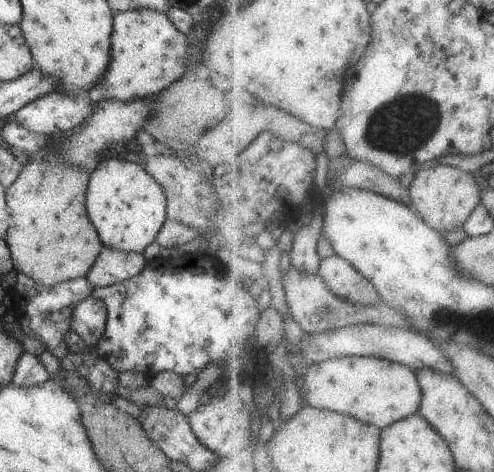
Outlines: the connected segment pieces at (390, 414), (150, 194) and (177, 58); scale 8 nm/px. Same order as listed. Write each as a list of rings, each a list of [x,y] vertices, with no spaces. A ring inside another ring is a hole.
[[[346,356],[313,363],[303,376],[308,405],[358,417],[384,429],[420,412],[425,392],[417,371],[410,365],[378,356]]]
[[[124,155],[118,158],[108,158],[100,162],[90,173],[85,192],[85,205],[88,218],[92,221],[100,242],[105,247],[131,253],[142,253],[147,246],[154,242],[162,224],[166,222],[166,196],[162,187],[138,162],[126,160]]]
[[[150,9],[122,11],[113,17],[112,36],[110,38],[110,66],[104,76],[96,80],[90,95],[98,101],[118,100],[118,102],[134,102],[154,97],[158,92],[168,88],[170,84],[180,80],[188,73],[188,47],[190,38],[184,36],[170,22],[167,14]]]

